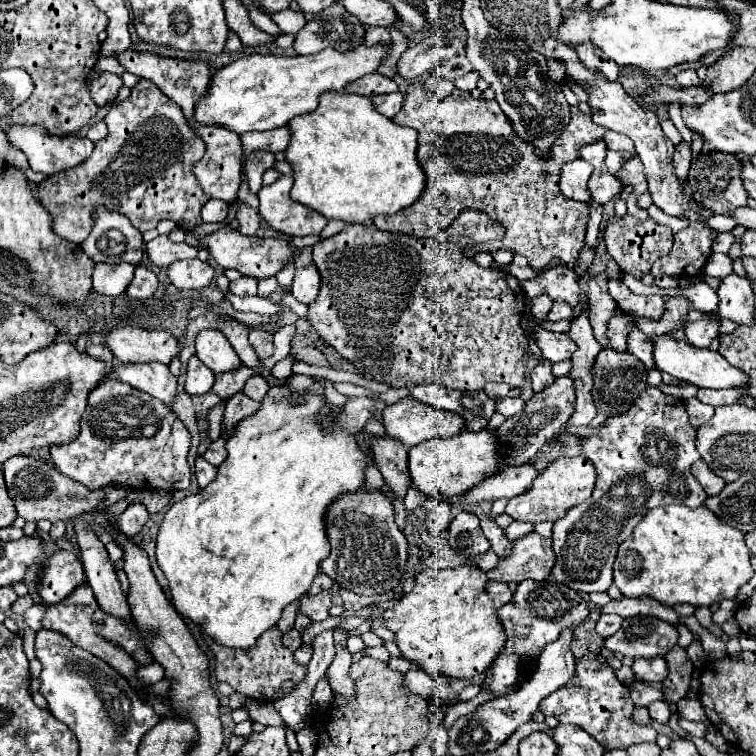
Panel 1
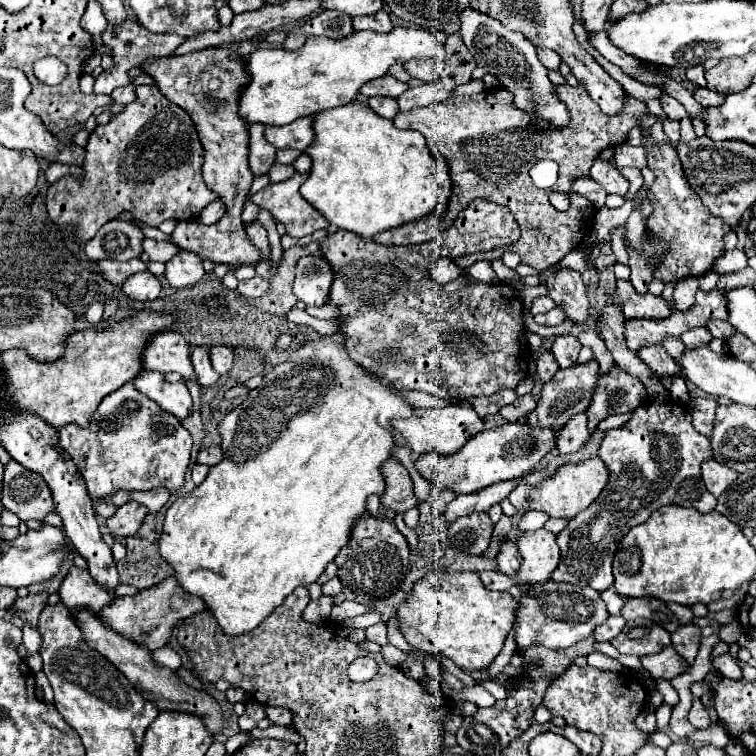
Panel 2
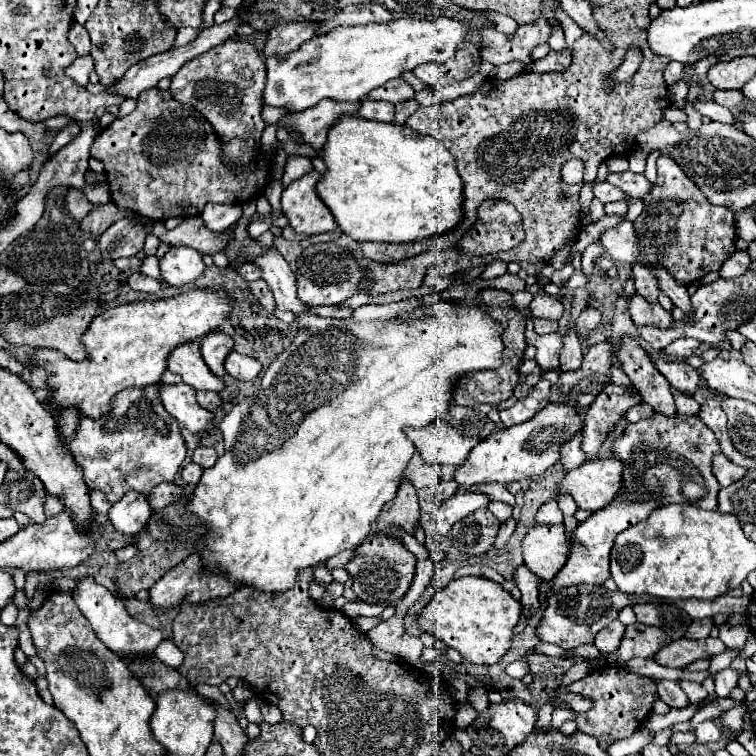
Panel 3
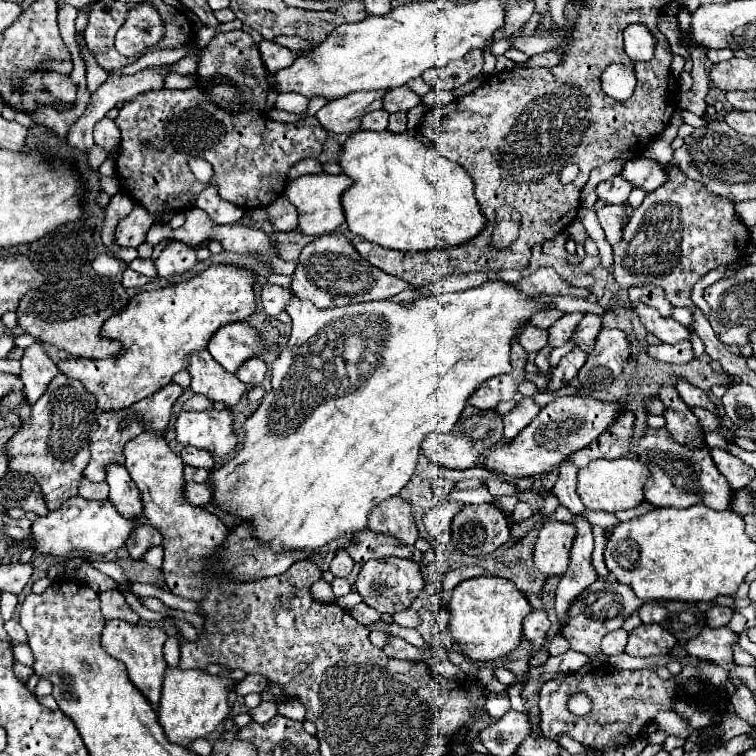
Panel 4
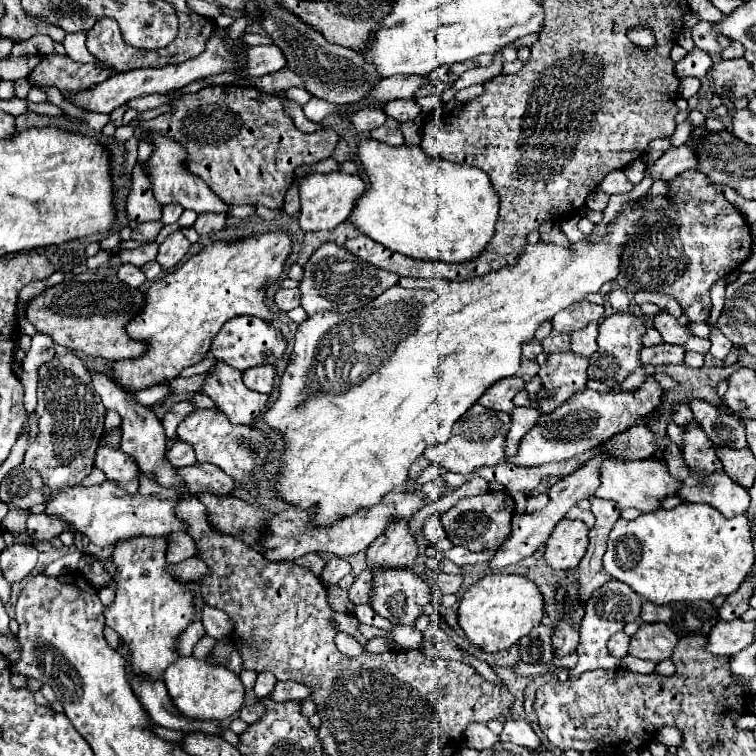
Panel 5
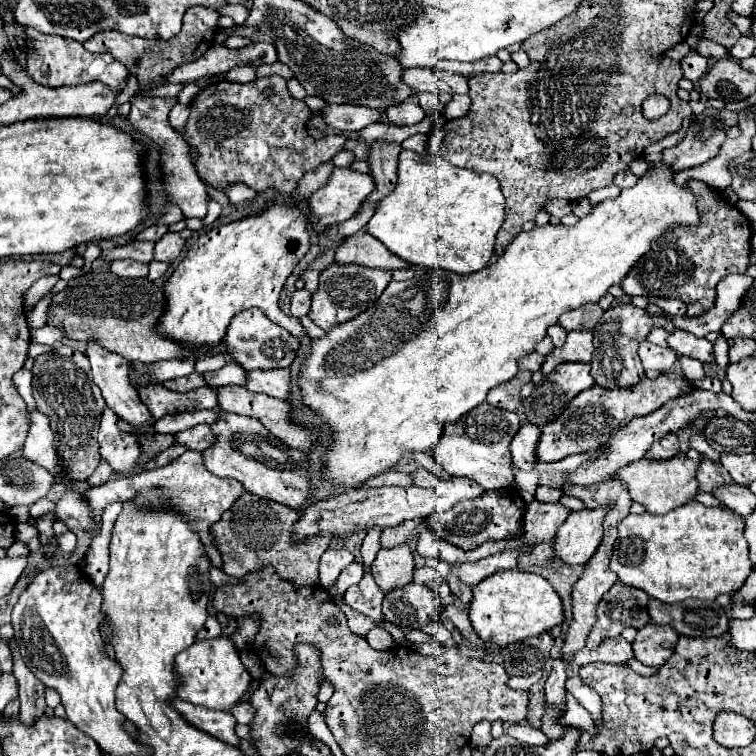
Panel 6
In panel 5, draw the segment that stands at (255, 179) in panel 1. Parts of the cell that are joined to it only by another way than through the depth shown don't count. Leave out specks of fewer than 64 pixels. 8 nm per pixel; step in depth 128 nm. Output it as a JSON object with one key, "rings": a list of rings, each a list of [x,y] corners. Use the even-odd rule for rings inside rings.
{"rings":[[[290,88],[286,90],[286,98],[294,100],[296,104],[306,104],[312,98],[312,94],[308,94],[304,88]]]}

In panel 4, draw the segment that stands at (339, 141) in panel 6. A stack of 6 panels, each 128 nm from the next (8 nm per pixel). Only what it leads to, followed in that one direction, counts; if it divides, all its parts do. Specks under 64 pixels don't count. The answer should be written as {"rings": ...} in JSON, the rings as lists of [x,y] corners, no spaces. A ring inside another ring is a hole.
{"rings":[[[164,88],[164,90],[150,90],[148,94],[144,92],[132,98],[128,104],[124,104],[114,122],[120,128],[120,152],[116,156],[116,178],[120,182],[120,192],[130,196],[140,206],[144,206],[150,214],[188,210],[194,206],[196,196],[204,188],[208,188],[208,182],[206,184],[198,182],[190,172],[188,160],[192,156],[200,156],[214,166],[214,176],[210,184],[218,188],[222,200],[236,204],[244,210],[268,206],[284,192],[286,174],[290,166],[294,166],[298,160],[320,156],[322,146],[328,138],[326,130],[320,128],[316,118],[302,118],[292,124],[280,124],[268,120],[264,112],[256,110],[232,114],[212,104],[208,96],[198,88],[188,88],[188,90]]]}

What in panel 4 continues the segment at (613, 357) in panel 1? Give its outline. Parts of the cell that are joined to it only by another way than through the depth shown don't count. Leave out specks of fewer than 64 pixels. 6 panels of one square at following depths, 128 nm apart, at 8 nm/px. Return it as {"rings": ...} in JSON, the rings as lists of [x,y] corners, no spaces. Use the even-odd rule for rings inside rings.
{"rings":[[[624,408],[624,412],[616,418],[616,424],[608,428],[608,432],[600,434],[596,442],[588,444],[588,448],[582,448],[580,452],[574,452],[570,460],[578,466],[584,468],[588,462],[598,460],[598,458],[620,458],[630,452],[632,446],[632,426],[634,426],[634,414],[632,410]]]}

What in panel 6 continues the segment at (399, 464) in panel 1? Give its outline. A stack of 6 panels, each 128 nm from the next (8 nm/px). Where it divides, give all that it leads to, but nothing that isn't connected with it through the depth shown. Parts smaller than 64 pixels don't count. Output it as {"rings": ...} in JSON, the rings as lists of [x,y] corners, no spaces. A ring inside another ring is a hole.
{"rings":[[[408,544],[380,548],[372,562],[372,576],[384,592],[390,592],[392,588],[412,582],[412,574],[414,574],[414,556]]]}

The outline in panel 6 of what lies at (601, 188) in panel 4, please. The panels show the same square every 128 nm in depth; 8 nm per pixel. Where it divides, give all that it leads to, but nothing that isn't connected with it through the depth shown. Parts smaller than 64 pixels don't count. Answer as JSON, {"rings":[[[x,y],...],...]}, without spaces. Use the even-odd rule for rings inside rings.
{"rings":[[[622,170],[622,172],[618,172],[618,174],[614,176],[614,184],[616,184],[618,188],[632,188],[636,182],[638,182],[638,178],[636,178],[630,170]]]}

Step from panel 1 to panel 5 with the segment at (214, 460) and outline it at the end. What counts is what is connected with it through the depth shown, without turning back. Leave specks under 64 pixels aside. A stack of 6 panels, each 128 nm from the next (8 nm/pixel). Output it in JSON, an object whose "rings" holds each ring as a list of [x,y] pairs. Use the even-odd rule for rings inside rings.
{"rings":[[[176,440],[174,446],[172,446],[172,450],[168,450],[168,460],[176,468],[198,462],[196,456],[194,456],[194,452],[192,452],[192,448],[190,448],[190,444],[188,442],[182,442],[182,440]]]}

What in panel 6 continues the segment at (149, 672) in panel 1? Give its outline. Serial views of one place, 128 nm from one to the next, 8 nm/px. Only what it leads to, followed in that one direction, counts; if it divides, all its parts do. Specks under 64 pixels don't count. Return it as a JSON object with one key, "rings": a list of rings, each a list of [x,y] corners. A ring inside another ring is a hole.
{"rings":[[[210,614],[208,620],[204,622],[204,628],[200,628],[200,632],[196,634],[196,642],[200,642],[200,640],[208,640],[208,638],[216,638],[216,636],[220,636],[220,632],[222,632],[222,628],[220,628],[216,616]]]}

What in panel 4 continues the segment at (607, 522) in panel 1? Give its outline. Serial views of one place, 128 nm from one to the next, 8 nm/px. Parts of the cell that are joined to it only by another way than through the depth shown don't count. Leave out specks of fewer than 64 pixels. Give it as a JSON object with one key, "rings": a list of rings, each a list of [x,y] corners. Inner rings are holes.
{"rings":[[[648,426],[638,442],[636,456],[648,464],[650,478],[644,484],[644,502],[652,504],[654,508],[688,508],[692,504],[704,504],[712,510],[730,508],[732,488],[728,488],[728,480],[718,472],[708,448],[686,448],[676,444],[666,428]]]}

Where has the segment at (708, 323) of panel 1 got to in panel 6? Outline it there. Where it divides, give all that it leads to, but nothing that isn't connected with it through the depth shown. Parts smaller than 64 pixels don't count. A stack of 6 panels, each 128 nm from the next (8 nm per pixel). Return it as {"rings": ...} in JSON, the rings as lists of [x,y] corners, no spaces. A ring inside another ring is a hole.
{"rings":[[[644,340],[640,344],[638,354],[640,354],[640,360],[644,364],[644,370],[666,372],[678,360],[678,354],[670,346],[662,348],[662,346],[656,346],[656,344],[648,342],[648,340]]]}

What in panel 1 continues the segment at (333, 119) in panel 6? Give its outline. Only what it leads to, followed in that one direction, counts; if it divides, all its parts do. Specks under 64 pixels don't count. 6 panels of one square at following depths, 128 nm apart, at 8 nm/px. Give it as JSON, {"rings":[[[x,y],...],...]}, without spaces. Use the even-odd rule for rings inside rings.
{"rings":[[[392,92],[392,94],[380,94],[376,98],[372,98],[376,110],[380,114],[384,114],[386,118],[394,118],[400,108],[402,108],[402,102],[404,102],[404,94],[402,92]]]}

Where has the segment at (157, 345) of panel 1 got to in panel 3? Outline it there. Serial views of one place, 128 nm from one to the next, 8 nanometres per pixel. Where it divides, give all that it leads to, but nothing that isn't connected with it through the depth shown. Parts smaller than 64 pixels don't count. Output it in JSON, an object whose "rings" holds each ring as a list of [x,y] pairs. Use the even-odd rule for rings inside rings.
{"rings":[[[196,340],[176,346],[168,356],[168,370],[182,376],[194,390],[224,390],[222,378],[214,376],[200,356],[200,344]]]}

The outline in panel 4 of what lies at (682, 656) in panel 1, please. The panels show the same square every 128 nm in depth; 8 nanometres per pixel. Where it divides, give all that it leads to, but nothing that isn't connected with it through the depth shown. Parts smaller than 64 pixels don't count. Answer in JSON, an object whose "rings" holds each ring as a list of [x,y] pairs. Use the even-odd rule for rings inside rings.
{"rings":[[[714,606],[706,612],[706,626],[708,628],[720,628],[724,624],[728,624],[730,616],[732,616],[732,608],[720,608],[720,606]]]}

